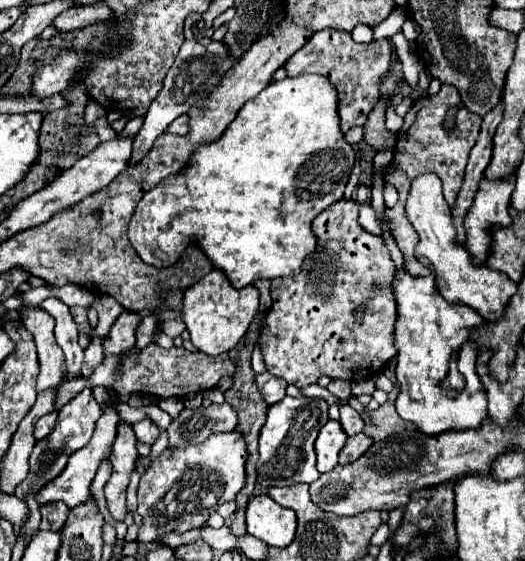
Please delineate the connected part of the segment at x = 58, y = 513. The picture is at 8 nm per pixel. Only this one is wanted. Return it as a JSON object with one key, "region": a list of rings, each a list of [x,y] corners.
{"region":[[[49,503],[49,507],[41,509],[41,531],[61,531],[69,515],[69,507],[65,503]]]}

